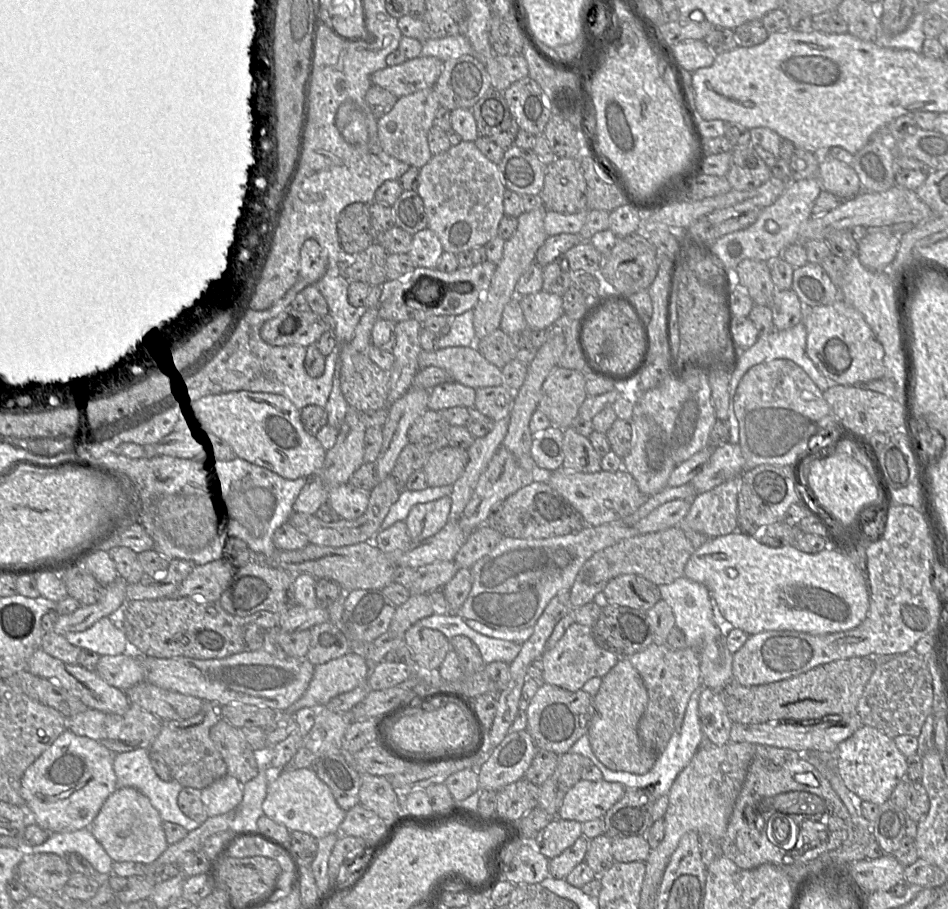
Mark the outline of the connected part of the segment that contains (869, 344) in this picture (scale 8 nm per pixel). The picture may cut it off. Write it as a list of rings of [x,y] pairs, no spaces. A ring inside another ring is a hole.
[[[838,298],[832,304],[805,307],[806,353],[816,368],[836,384],[852,386],[885,375],[884,349],[863,315]]]

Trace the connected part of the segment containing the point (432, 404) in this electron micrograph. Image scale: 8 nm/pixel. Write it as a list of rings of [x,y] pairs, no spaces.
[[[455,381],[436,385],[429,391],[428,409],[442,411],[451,407],[474,407],[476,390]]]

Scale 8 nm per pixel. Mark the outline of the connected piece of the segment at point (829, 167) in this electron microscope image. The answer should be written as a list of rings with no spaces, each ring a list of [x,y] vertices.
[[[829,149],[814,152],[819,163],[818,177],[824,190],[848,200],[862,191],[860,180],[852,166],[832,157]]]

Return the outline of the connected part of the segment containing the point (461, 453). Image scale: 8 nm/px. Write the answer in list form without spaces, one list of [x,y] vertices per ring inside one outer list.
[[[447,445],[430,453],[423,467],[428,486],[453,486],[467,463],[468,451],[460,447]]]

